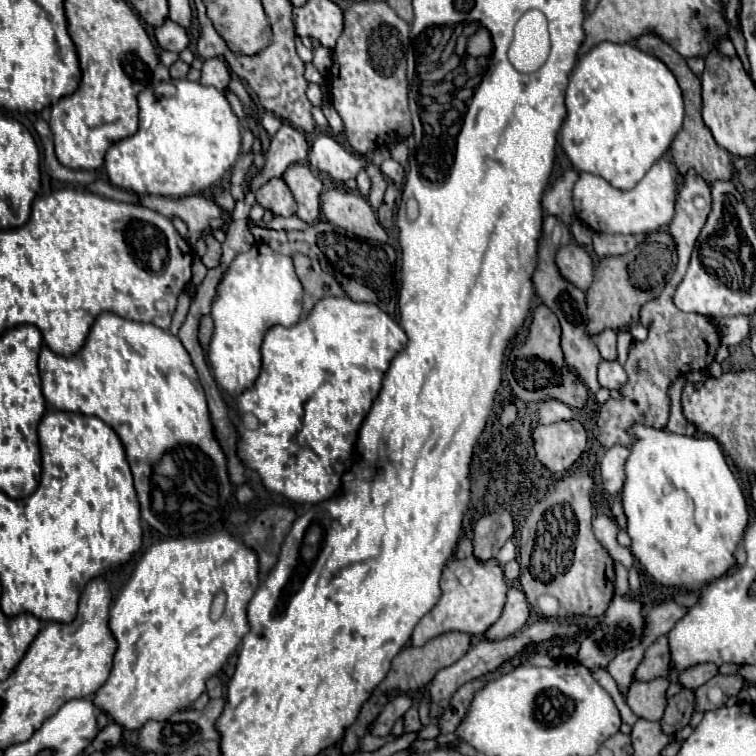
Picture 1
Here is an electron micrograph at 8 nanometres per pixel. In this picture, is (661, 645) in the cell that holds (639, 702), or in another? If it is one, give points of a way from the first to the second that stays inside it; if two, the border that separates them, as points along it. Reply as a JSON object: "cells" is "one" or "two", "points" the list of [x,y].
{"cells":"two","points":[[634,680],[646,681],[657,679],[657,677],[666,677],[669,679]]}

